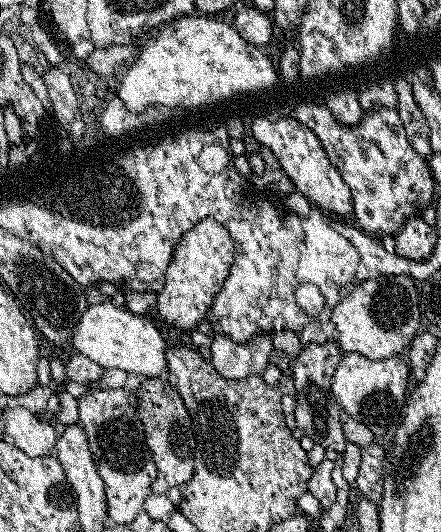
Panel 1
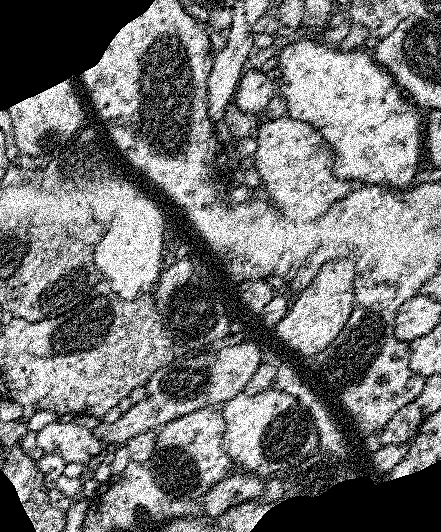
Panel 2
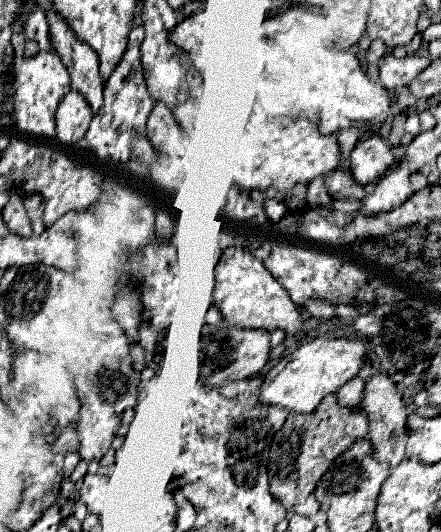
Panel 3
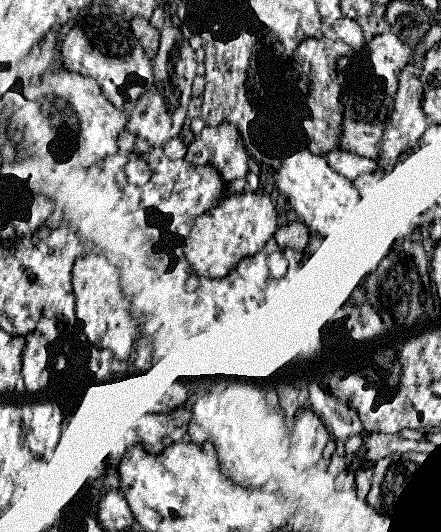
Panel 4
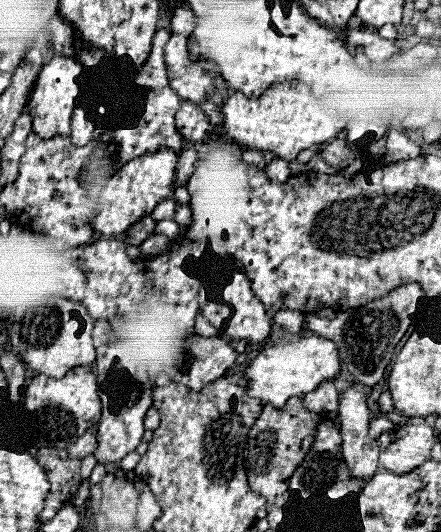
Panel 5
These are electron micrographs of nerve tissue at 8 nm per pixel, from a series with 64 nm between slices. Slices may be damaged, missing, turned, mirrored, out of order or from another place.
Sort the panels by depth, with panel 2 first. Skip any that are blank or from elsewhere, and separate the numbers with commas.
2, 3, 5, 4, 1

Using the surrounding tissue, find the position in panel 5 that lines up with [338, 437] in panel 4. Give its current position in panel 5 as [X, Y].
[396, 136]

